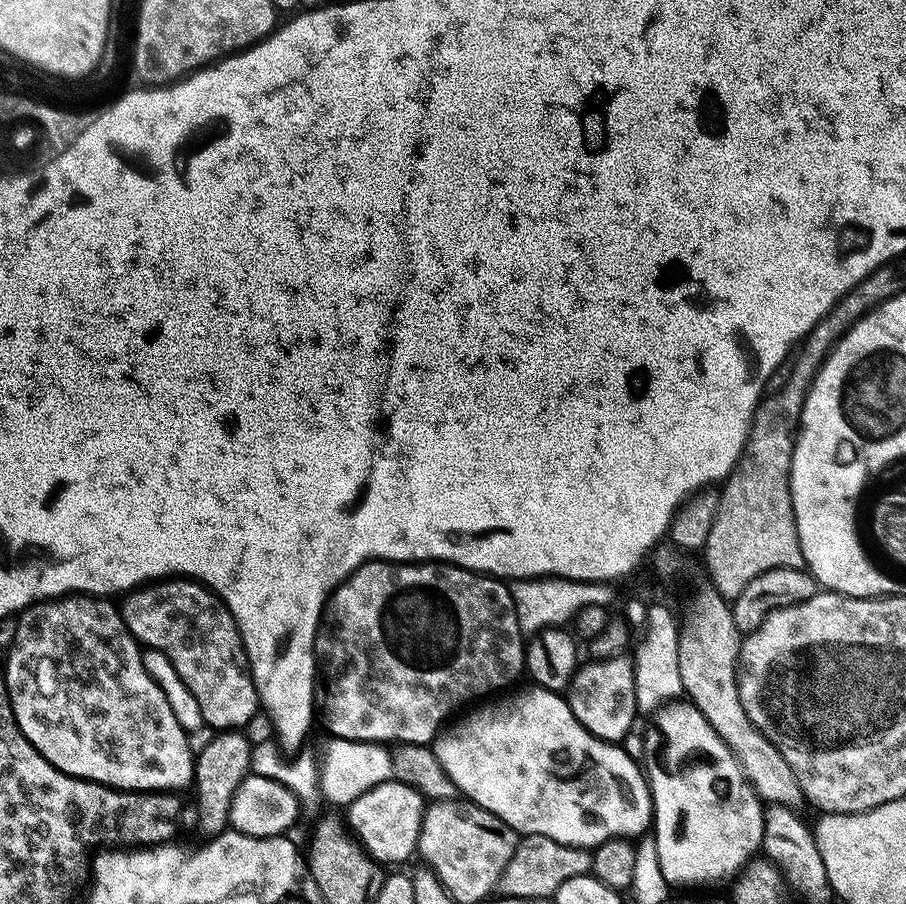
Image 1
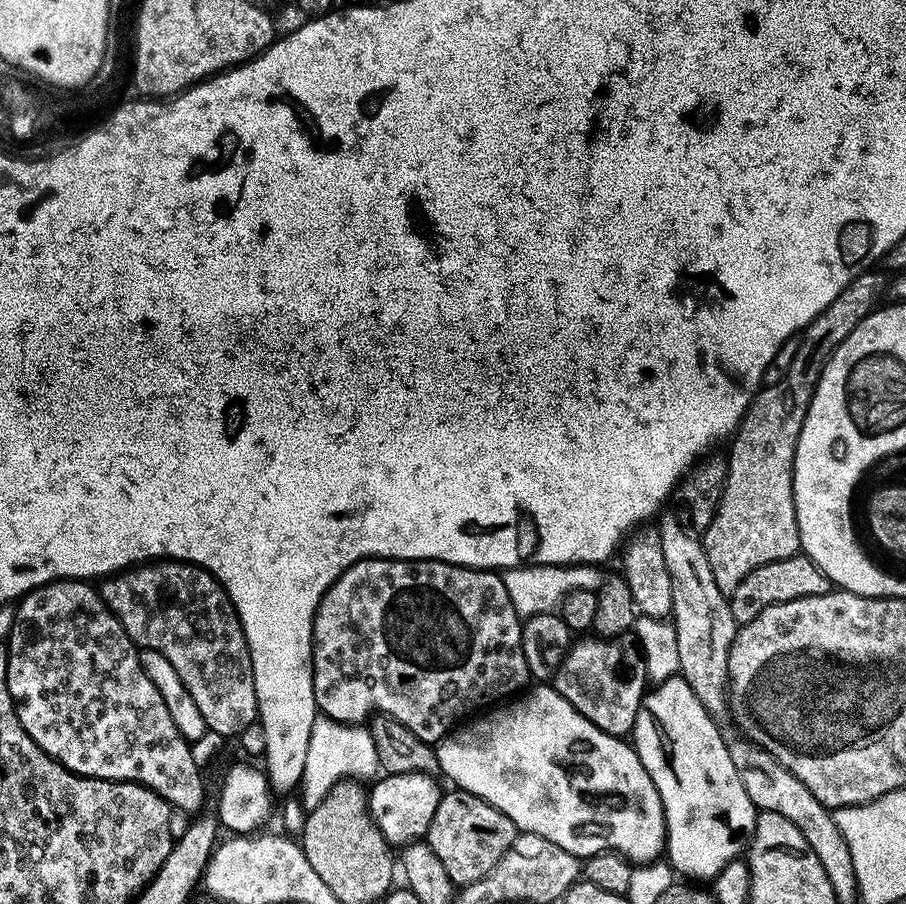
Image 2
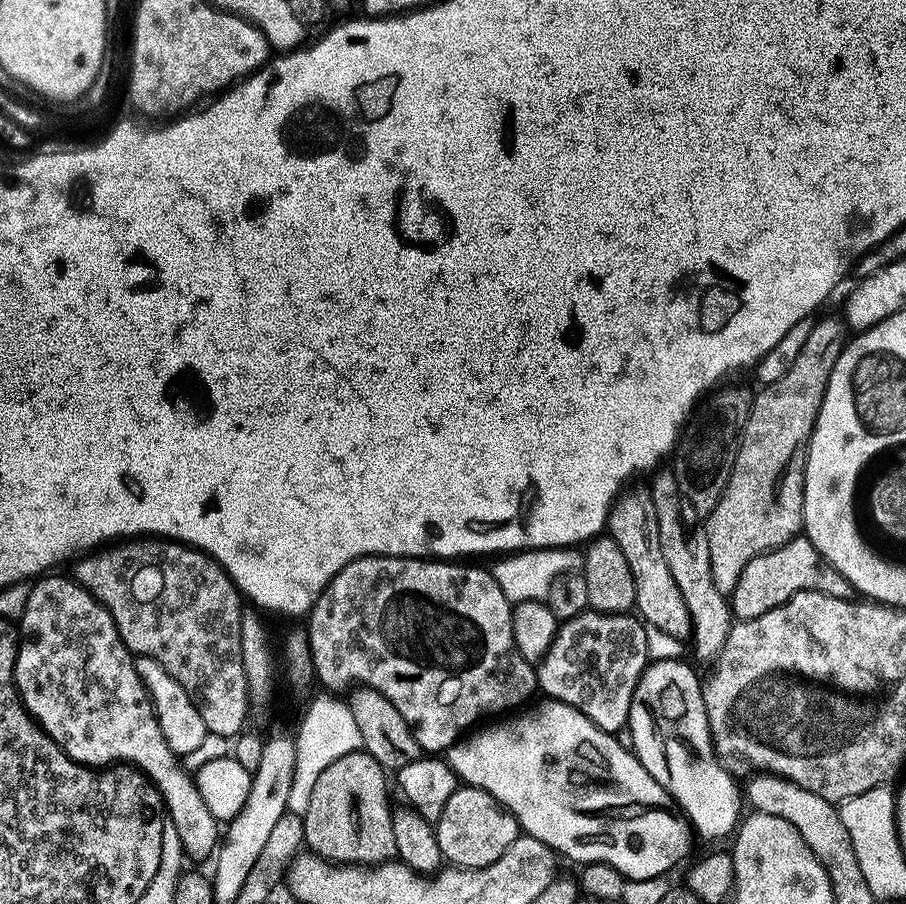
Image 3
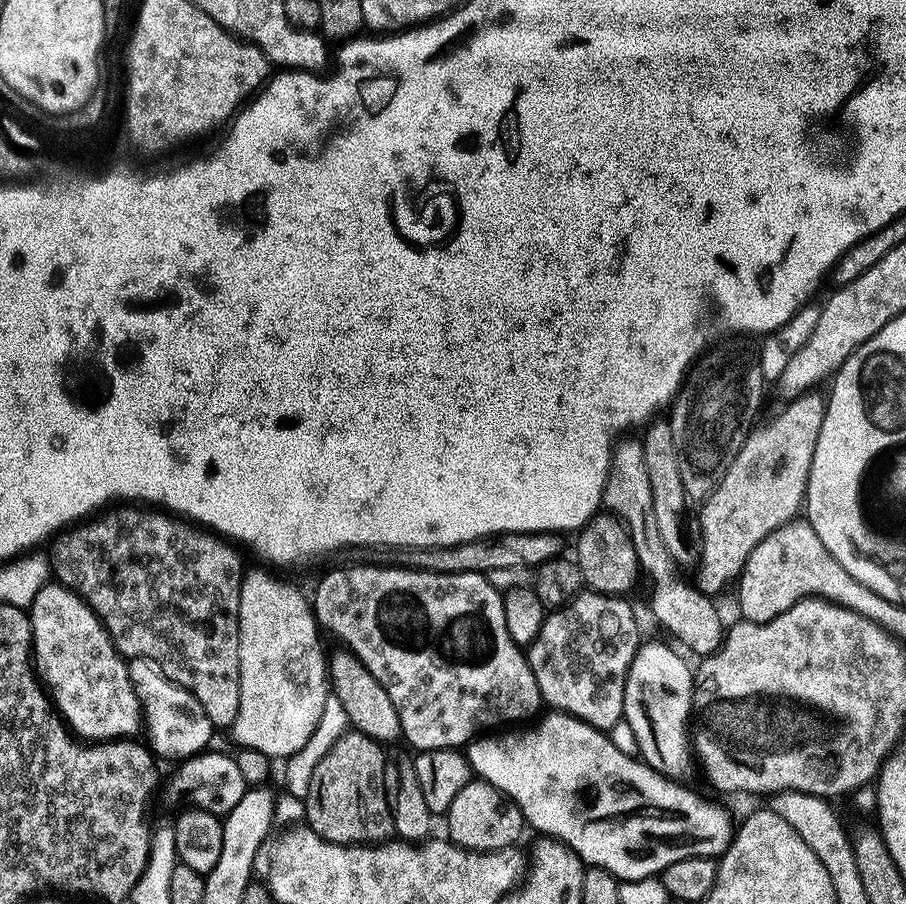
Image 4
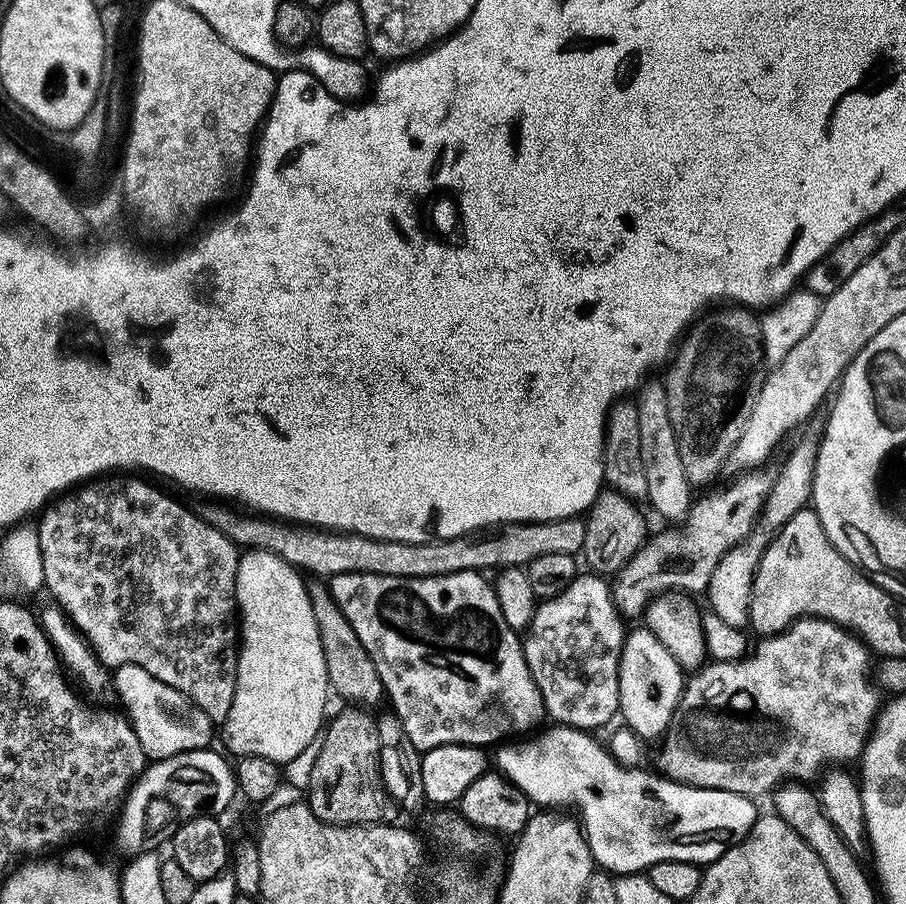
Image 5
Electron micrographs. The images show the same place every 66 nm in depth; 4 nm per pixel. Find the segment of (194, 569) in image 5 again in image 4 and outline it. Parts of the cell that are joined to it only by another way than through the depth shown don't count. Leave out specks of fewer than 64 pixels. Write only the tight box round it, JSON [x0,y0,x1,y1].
[51,506,246,730]

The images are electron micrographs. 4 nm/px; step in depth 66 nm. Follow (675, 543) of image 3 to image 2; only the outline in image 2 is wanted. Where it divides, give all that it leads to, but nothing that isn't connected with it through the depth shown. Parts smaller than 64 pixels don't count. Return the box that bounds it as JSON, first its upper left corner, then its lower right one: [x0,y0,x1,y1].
[658,515,738,718]

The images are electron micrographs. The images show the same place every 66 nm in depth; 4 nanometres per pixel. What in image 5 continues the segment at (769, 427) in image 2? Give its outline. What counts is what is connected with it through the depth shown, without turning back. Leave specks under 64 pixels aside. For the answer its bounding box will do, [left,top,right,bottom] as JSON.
[612,470,774,618]

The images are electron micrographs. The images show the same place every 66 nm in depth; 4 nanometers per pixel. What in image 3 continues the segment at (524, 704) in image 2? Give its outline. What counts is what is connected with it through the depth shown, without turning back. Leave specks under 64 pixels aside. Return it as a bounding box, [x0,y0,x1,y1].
[446,700,694,881]

